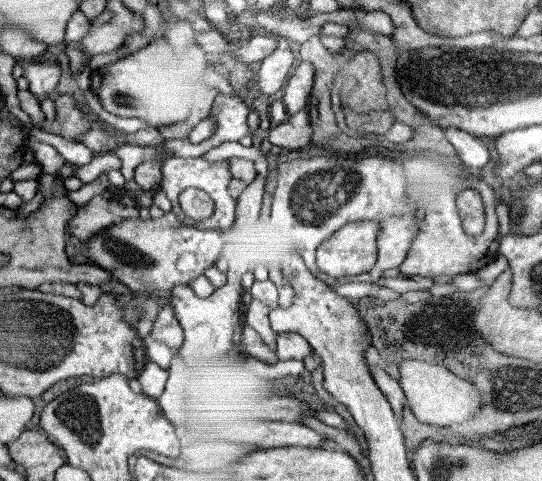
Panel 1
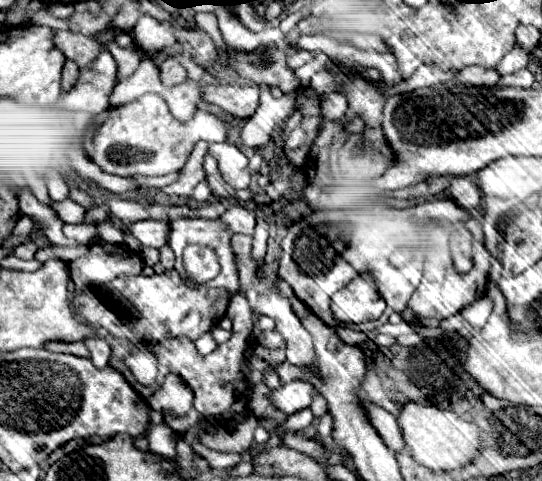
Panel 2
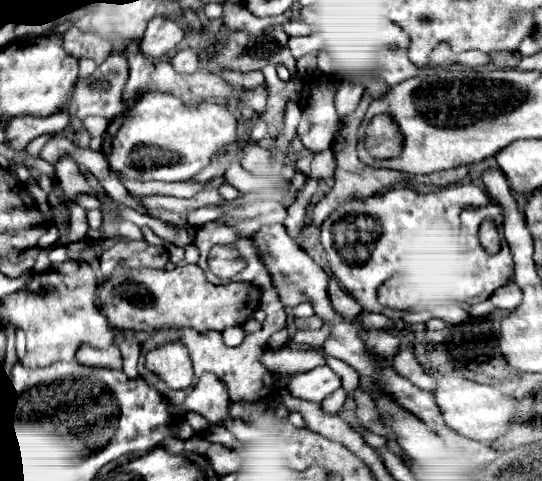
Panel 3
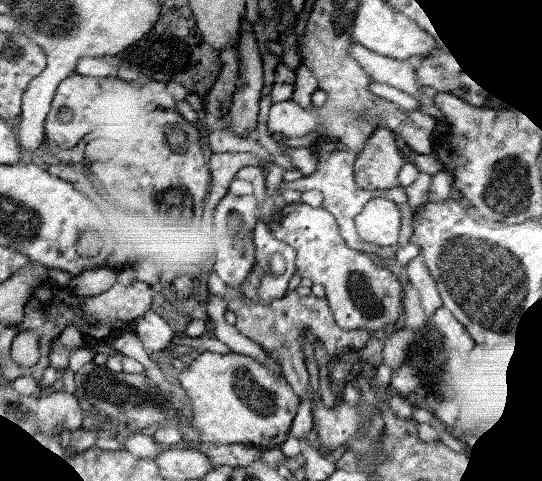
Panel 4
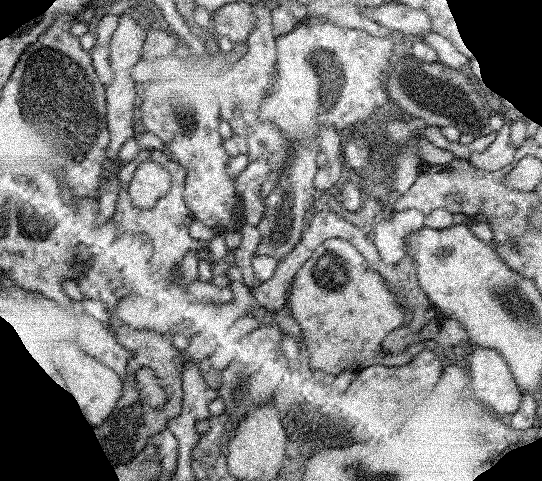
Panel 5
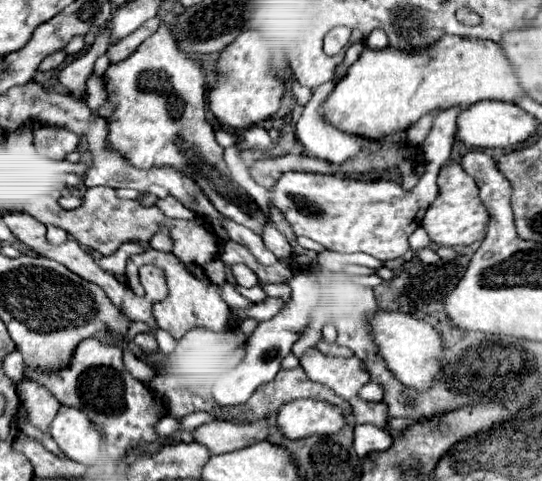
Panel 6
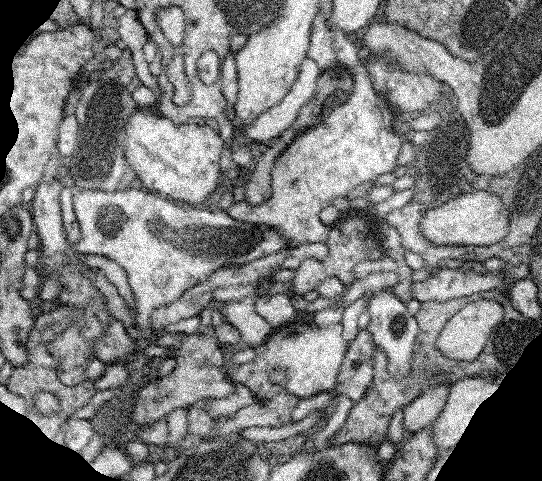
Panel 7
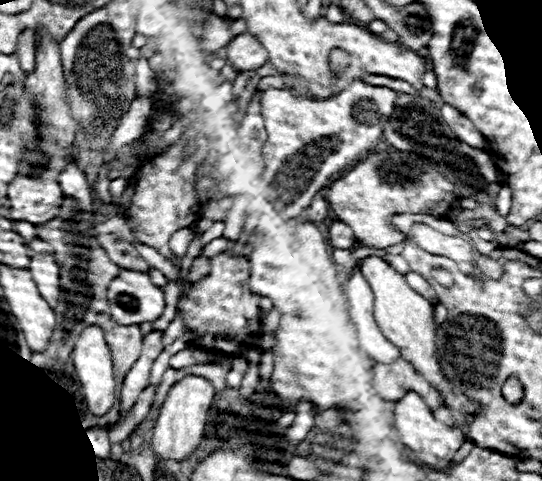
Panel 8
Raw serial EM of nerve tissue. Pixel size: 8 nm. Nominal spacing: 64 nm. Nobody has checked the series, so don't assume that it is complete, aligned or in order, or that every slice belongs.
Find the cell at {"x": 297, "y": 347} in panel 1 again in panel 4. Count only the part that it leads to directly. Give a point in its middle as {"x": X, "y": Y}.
{"x": 287, "y": 116}

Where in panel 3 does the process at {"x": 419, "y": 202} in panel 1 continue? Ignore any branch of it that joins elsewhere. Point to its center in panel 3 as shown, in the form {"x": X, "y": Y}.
{"x": 478, "y": 273}

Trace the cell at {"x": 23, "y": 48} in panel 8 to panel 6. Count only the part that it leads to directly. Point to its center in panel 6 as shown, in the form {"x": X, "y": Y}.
{"x": 13, "y": 366}

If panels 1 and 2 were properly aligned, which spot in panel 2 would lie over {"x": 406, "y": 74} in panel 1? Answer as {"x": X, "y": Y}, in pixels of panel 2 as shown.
{"x": 399, "y": 119}

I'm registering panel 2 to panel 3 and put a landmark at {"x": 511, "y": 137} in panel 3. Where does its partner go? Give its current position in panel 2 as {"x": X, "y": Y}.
{"x": 487, "y": 155}

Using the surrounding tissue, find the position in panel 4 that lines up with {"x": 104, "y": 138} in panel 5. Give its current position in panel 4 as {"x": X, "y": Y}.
{"x": 435, "y": 260}

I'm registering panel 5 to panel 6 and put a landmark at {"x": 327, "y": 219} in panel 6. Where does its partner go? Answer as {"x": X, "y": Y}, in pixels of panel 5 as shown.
{"x": 326, "y": 287}

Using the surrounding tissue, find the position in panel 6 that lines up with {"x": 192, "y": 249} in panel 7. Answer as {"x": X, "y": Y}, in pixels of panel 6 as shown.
{"x": 174, "y": 151}

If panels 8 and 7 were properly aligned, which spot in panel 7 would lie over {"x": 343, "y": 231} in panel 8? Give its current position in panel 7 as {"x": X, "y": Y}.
{"x": 227, "y": 173}

